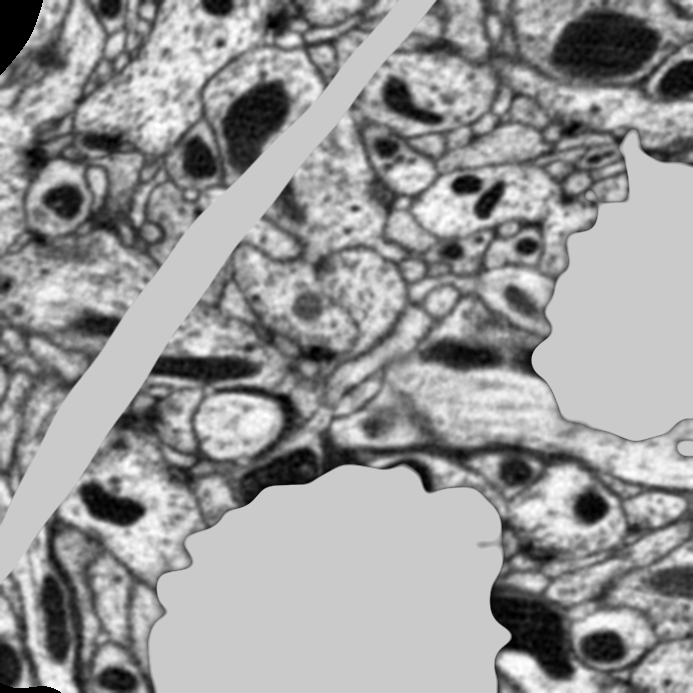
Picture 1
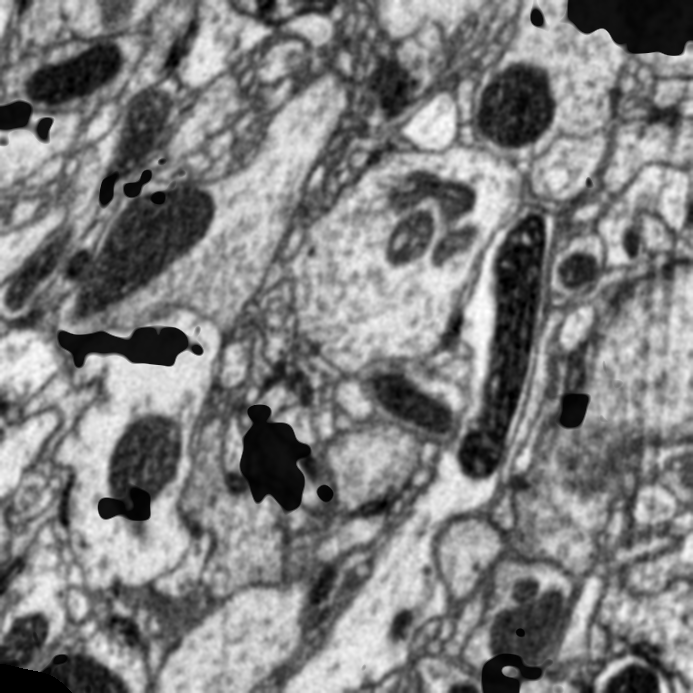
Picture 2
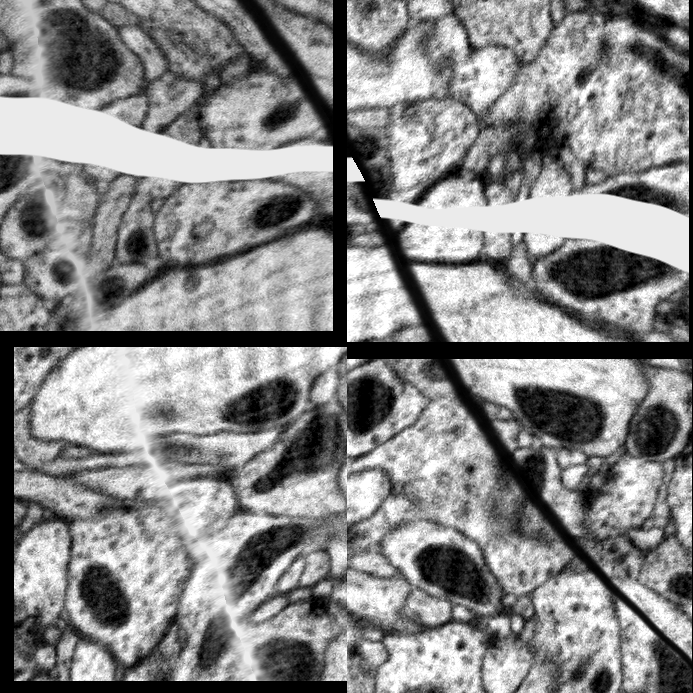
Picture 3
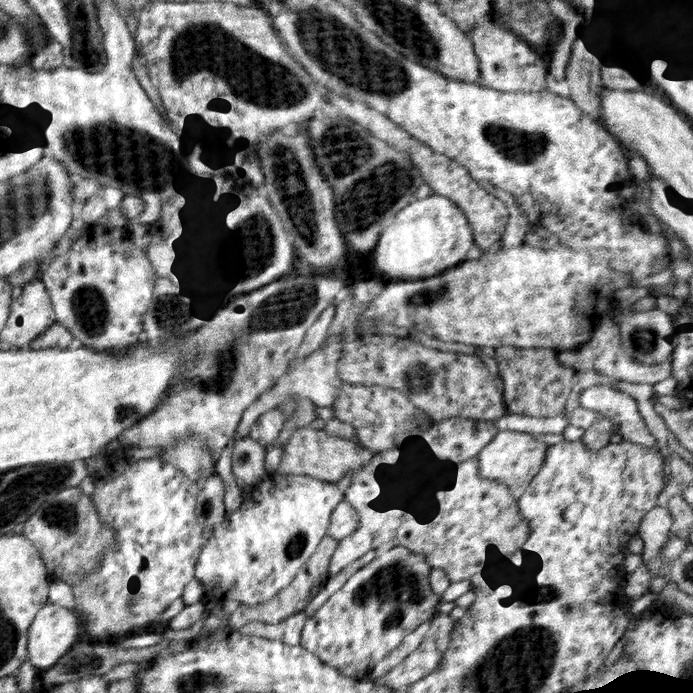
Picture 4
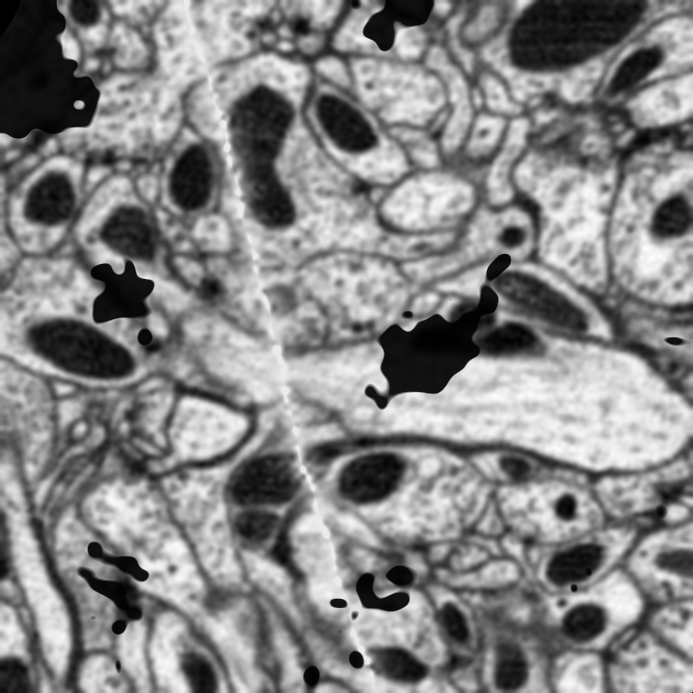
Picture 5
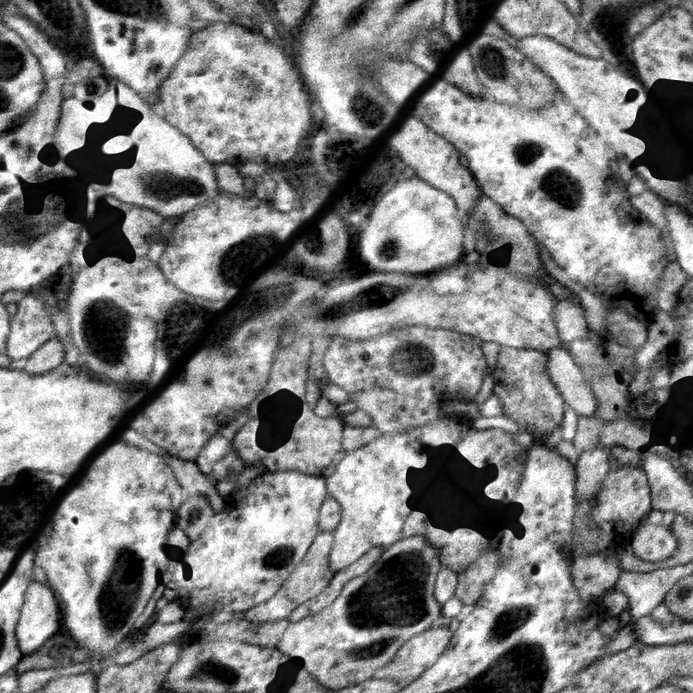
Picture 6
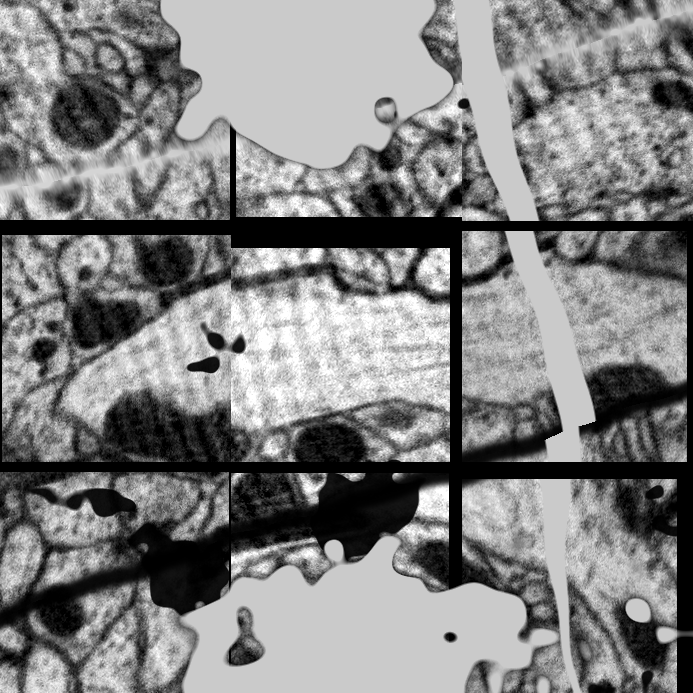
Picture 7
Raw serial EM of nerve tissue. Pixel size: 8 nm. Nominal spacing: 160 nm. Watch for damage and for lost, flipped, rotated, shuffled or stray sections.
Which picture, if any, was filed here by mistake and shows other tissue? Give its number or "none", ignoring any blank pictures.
2

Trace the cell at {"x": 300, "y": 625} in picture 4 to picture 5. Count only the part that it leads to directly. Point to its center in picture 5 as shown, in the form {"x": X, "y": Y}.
{"x": 556, "y": 36}

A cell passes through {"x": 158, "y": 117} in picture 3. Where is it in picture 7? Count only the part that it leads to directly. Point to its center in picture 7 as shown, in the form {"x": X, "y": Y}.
{"x": 160, "y": 115}

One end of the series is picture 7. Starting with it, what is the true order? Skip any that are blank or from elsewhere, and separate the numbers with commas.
7, 3, 5, 1, 4, 6

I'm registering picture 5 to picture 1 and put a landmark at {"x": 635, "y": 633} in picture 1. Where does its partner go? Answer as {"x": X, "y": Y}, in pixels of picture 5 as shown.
{"x": 620, "y": 611}

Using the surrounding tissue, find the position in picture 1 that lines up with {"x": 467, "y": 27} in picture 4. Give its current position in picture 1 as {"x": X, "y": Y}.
{"x": 114, "y": 607}

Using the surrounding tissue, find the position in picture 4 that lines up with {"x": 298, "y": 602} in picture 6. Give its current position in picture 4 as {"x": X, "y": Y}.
{"x": 303, "y": 602}

